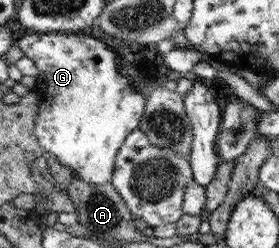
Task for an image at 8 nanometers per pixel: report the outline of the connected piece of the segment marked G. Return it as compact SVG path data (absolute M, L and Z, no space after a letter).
M34 33L18 42L24 56L32 59L37 66L38 103L34 132L38 142L50 155L56 157L61 165L70 167L74 175L89 183L112 182L118 153L121 152L126 137L139 129L144 116L147 93L138 91L132 81L120 73L117 66L117 52L84 33Z

